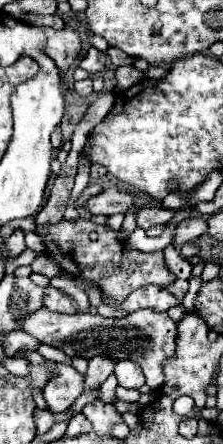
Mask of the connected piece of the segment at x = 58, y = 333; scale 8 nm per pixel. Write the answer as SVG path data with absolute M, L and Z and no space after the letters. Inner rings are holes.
M47 307L27 315L19 327L35 337L39 343L47 343L65 351L69 357L85 357L91 359L95 355L107 355L111 359L123 361L131 359L141 365L147 385L155 391L163 385L163 361L175 351L175 327L177 323L169 319L167 313L155 315L151 311L135 311L123 319L105 319L99 313L53 313Z

